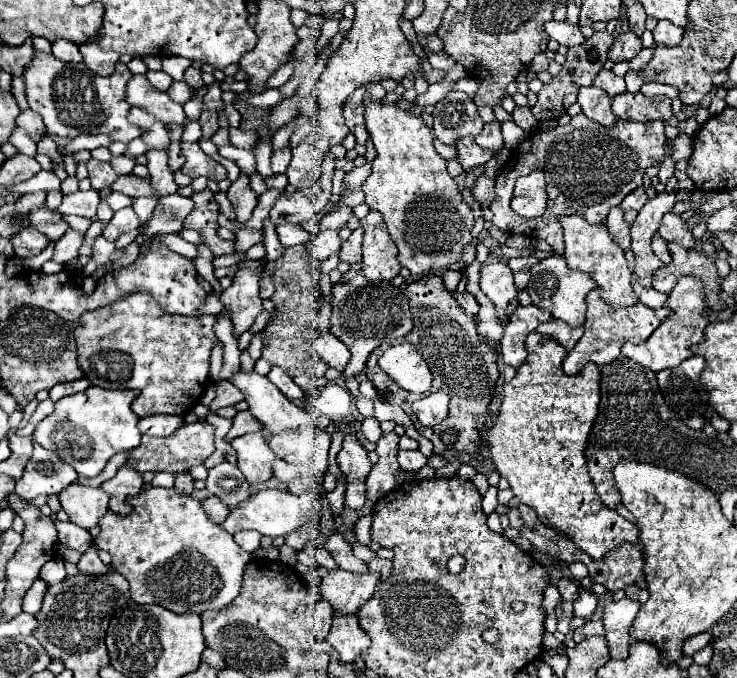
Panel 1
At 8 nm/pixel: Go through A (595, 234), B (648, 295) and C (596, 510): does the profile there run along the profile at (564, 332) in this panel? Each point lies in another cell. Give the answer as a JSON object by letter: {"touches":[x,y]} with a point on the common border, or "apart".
{"A":"apart","B":"apart","C":{"touches":[552,340]}}

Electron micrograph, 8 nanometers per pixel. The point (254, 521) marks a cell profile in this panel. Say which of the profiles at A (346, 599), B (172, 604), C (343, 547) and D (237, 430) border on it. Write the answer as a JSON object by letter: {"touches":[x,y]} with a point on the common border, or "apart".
{"A":"apart","B":{"touches":[225,530]},"C":"apart","D":"apart"}

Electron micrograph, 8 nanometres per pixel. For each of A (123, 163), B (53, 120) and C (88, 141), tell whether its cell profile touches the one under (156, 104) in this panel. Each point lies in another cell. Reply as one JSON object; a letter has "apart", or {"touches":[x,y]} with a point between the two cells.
{"A":"apart","B":{"touches":[125,93]},"C":"apart"}

